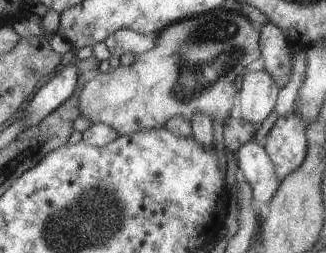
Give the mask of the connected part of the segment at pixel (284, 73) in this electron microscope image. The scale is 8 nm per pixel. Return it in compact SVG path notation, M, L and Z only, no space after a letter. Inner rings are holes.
M269 20L261 25L264 69L274 77L279 88L282 89L289 82L291 66L293 66L293 57L286 40L286 32Z

